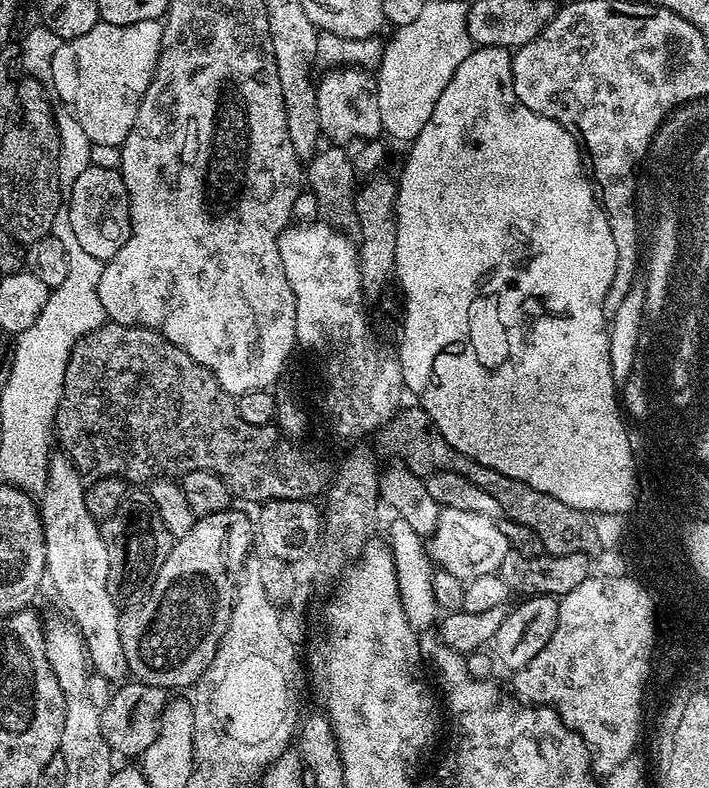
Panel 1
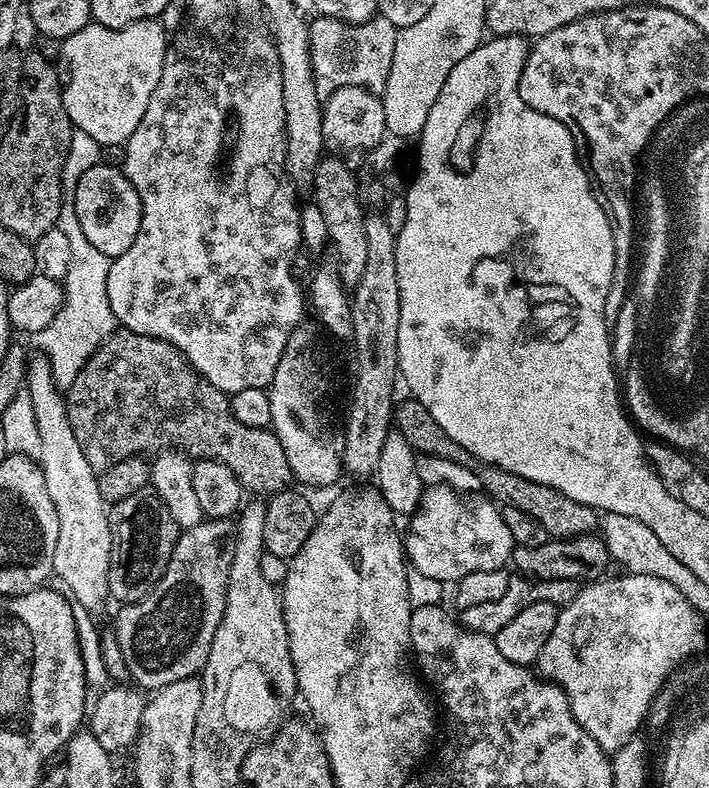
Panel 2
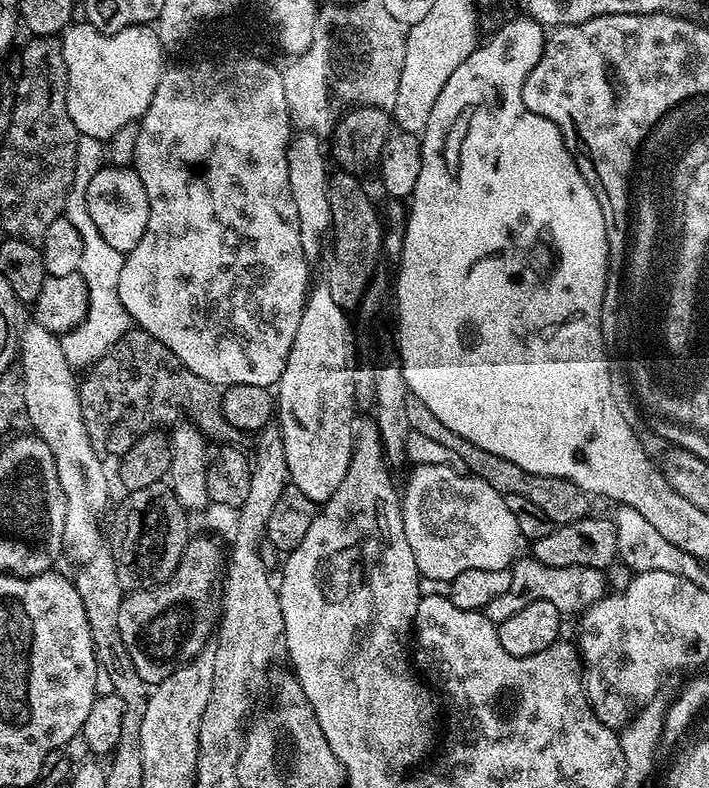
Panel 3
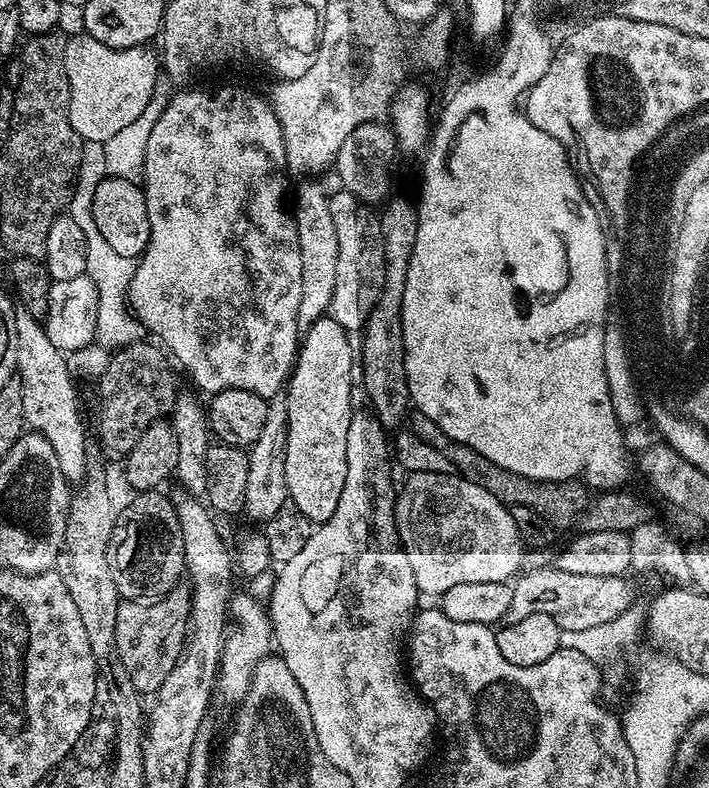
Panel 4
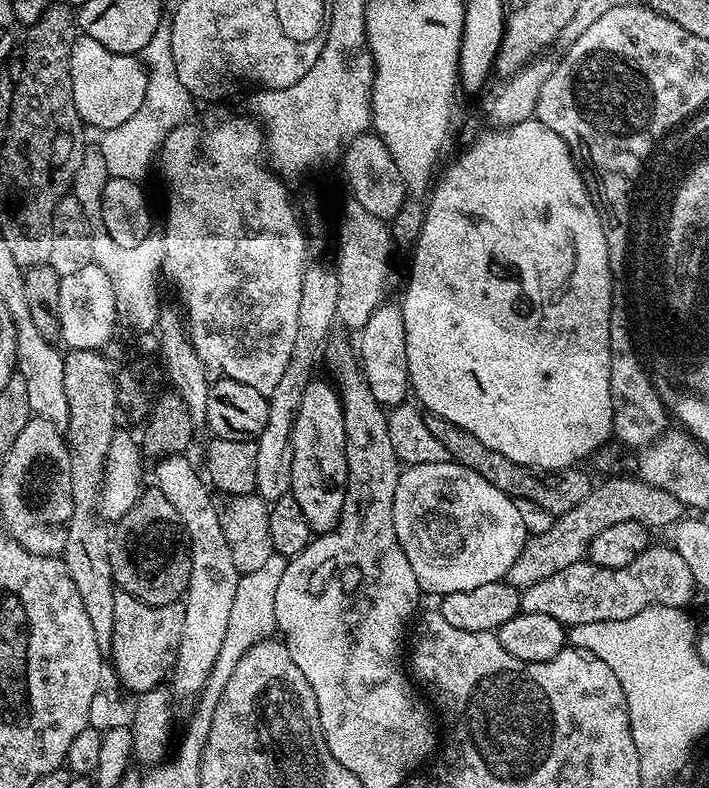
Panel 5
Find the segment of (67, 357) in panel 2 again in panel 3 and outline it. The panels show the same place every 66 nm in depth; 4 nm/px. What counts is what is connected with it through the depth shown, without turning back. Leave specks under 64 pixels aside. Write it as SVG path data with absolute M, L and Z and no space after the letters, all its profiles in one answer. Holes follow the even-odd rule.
M81 233L82 262L79 275L88 291L88 313L84 321L70 332L63 333L60 345L66 356L66 362L73 370L87 370L97 364L109 350L119 342L133 327L132 319L126 314L122 302L116 293L118 274L124 264L125 253L116 252L100 236L92 237Z

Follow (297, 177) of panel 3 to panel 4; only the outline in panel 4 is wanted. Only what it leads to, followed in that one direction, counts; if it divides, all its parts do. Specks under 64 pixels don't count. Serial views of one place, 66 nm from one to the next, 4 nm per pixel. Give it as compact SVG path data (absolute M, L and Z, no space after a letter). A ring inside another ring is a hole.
M304 184L296 192L294 219L298 230L298 250L302 254L302 302L298 302L298 326L305 330L318 319L326 316L331 306L331 295L334 294L334 270L337 269L338 241L334 230L334 218L330 218L329 193L324 192L320 184Z

